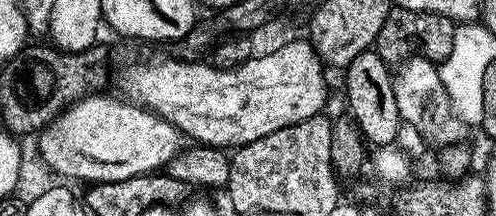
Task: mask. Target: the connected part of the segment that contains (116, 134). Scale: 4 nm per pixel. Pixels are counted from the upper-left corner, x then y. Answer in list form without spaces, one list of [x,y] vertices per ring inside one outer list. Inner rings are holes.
[[[91,95],[74,102],[37,134],[38,153],[48,168],[85,183],[123,181],[165,170],[170,160],[182,152],[184,135],[172,123],[133,103],[102,96],[106,95]]]

